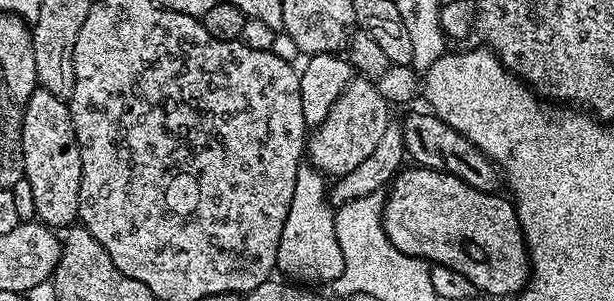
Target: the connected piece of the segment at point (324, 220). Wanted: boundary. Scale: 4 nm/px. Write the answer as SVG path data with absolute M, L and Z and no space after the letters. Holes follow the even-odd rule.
M313 166L298 169L296 188L292 195L288 218L277 248L277 270L289 280L306 285L331 284L344 269L343 252L336 237L335 210L328 202L328 183ZM326 181L326 182L325 182Z

